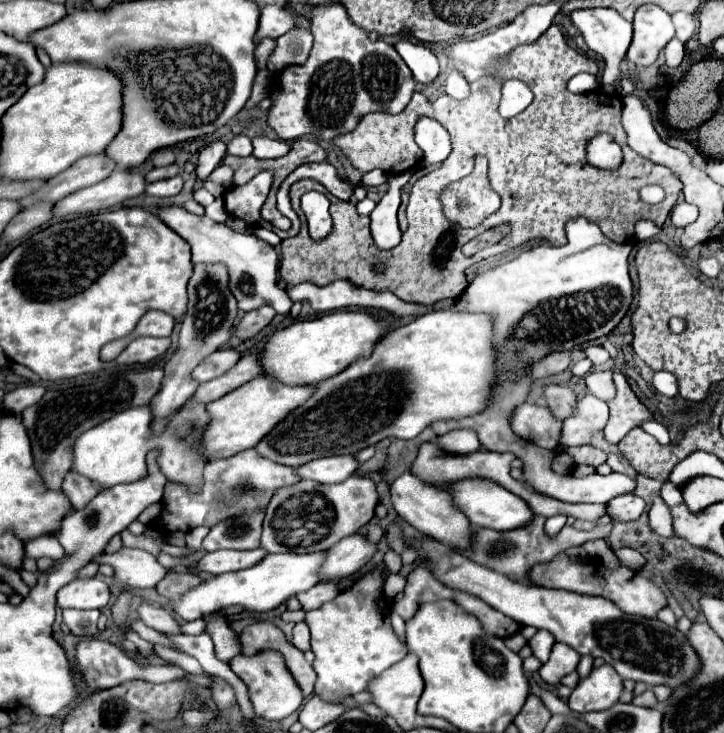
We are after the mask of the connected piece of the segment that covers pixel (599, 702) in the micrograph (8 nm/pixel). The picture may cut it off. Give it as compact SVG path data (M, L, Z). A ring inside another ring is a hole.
M603 664L593 668L587 678L581 678L569 696L569 708L575 712L599 712L611 708L623 692L621 676L609 666Z

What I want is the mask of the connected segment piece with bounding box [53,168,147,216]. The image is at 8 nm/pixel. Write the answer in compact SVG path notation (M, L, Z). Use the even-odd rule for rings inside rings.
M137 168L133 170L113 170L109 178L81 188L71 196L65 196L55 204L55 216L83 214L107 210L115 204L121 204L127 198L141 196L145 192L145 174Z

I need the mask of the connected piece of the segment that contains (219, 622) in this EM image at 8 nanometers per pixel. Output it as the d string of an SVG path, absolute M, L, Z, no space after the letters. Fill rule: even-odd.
M213 612L211 616L205 616L205 624L207 624L207 632L215 642L215 654L219 660L229 662L233 656L239 654L239 644L235 642L235 634L221 612Z

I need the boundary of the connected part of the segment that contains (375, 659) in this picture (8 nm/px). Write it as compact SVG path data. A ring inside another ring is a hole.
M381 568L365 574L321 608L309 610L305 622L311 630L311 648L315 654L315 694L327 702L339 704L343 698L363 692L367 680L377 678L407 654L407 646L399 640L389 620L389 602L383 594Z

